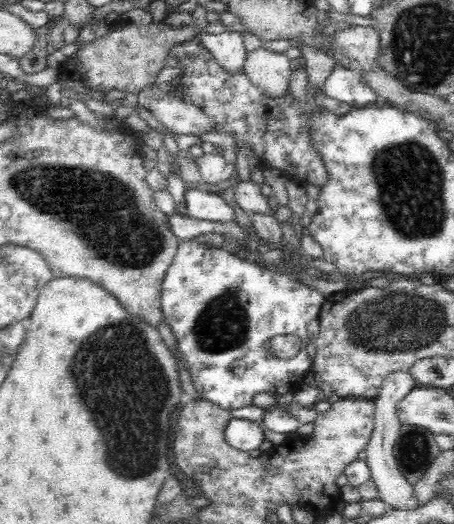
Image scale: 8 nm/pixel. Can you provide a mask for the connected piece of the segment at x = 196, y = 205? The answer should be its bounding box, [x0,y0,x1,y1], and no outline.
[182,189,236,223]

